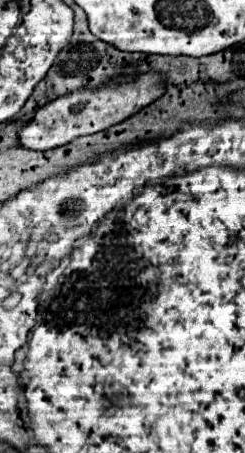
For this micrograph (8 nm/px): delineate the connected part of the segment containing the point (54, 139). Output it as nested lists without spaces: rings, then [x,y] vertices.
[[[147,71],[147,73],[141,73],[137,77],[137,81],[125,81],[121,85],[105,83],[95,89],[79,89],[73,93],[61,95],[55,101],[41,107],[35,113],[35,117],[31,119],[31,123],[27,123],[21,129],[21,133],[17,133],[19,145],[23,145],[25,149],[33,149],[33,151],[47,151],[47,149],[65,145],[75,137],[105,131],[111,125],[117,125],[117,123],[129,119],[143,107],[147,107],[153,101],[157,101],[159,97],[163,97],[165,85],[167,85],[167,79],[161,73]]]

